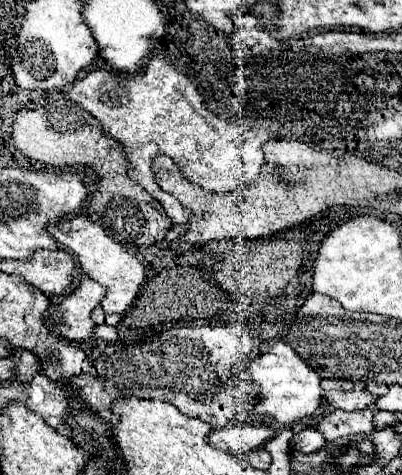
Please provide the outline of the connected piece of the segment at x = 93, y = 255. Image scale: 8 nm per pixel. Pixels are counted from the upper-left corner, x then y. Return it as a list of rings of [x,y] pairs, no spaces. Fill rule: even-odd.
[[[70,216],[62,218],[56,224],[48,226],[48,232],[52,238],[68,252],[72,252],[84,270],[86,276],[90,276],[94,282],[102,284],[106,288],[106,294],[100,302],[100,308],[106,314],[122,314],[138,296],[140,286],[146,278],[146,264],[140,260],[140,252],[128,252],[122,244],[118,244],[114,238],[110,238],[104,228],[98,224],[92,224],[88,216]]]

